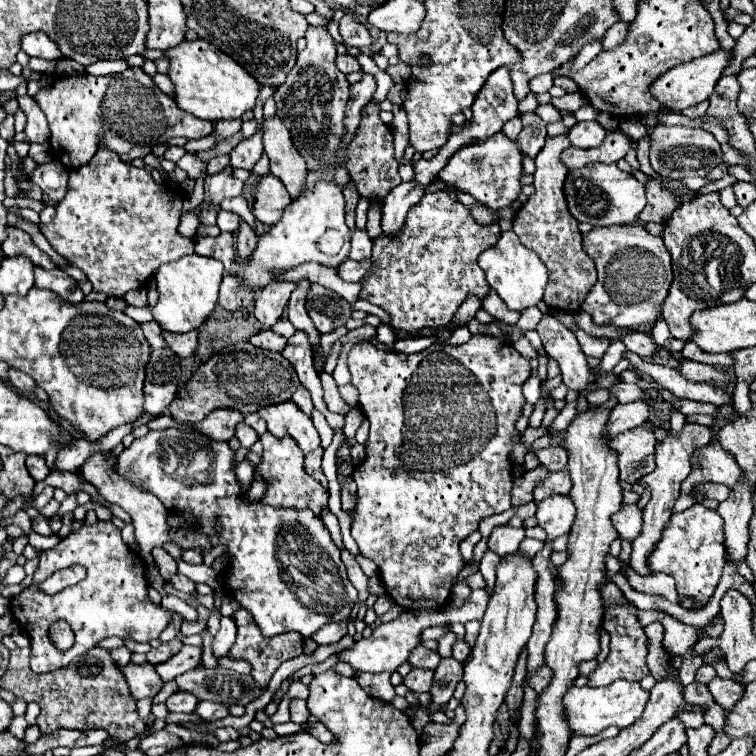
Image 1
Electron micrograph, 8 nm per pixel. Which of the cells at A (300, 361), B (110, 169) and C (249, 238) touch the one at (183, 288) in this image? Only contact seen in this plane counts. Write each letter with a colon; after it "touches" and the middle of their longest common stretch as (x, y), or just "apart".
A: apart
B: touches (172, 261)
C: apart

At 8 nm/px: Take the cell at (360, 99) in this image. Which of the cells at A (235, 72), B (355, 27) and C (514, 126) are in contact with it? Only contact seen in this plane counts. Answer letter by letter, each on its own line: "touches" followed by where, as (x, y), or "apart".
A: apart
B: apart
C: apart

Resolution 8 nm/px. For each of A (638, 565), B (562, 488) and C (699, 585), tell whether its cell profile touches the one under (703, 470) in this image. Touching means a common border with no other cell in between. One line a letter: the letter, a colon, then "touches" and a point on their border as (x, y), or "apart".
A: touches (688, 474)
B: apart
C: touches (684, 510)

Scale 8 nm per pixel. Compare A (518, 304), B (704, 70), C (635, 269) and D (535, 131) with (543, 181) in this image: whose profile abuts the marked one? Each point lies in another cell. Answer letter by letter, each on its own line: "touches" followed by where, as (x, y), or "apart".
A: touches (536, 255)
B: apart
C: touches (595, 269)
D: touches (540, 148)

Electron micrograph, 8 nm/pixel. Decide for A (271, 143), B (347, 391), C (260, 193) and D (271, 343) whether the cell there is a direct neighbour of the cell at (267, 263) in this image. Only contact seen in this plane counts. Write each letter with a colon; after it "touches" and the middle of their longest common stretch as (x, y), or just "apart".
A: touches (300, 196)
B: apart
C: touches (282, 214)
D: apart

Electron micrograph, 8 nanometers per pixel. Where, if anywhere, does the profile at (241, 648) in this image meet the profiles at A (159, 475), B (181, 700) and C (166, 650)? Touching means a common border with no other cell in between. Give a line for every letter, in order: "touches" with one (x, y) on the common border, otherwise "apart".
A: touches (262, 632)
B: apart
C: apart

